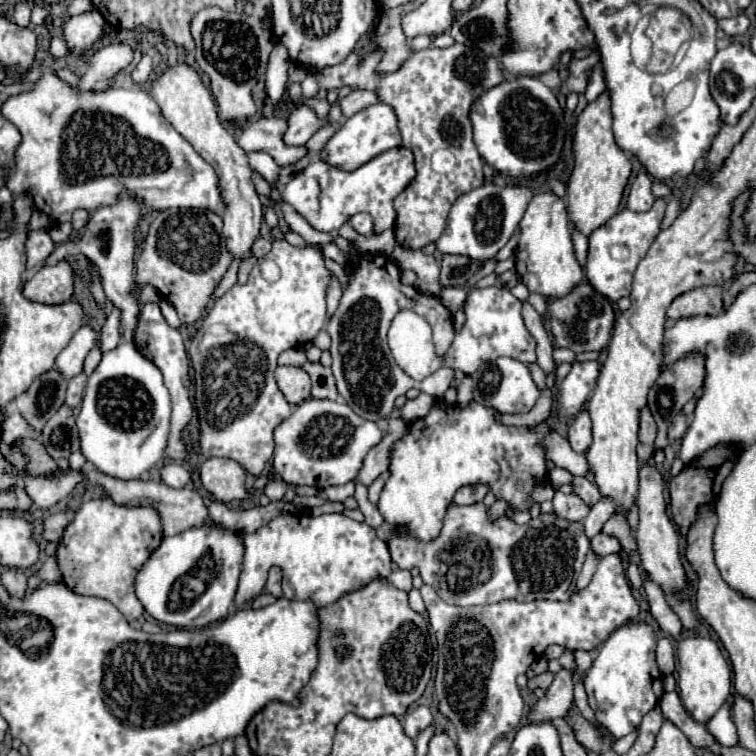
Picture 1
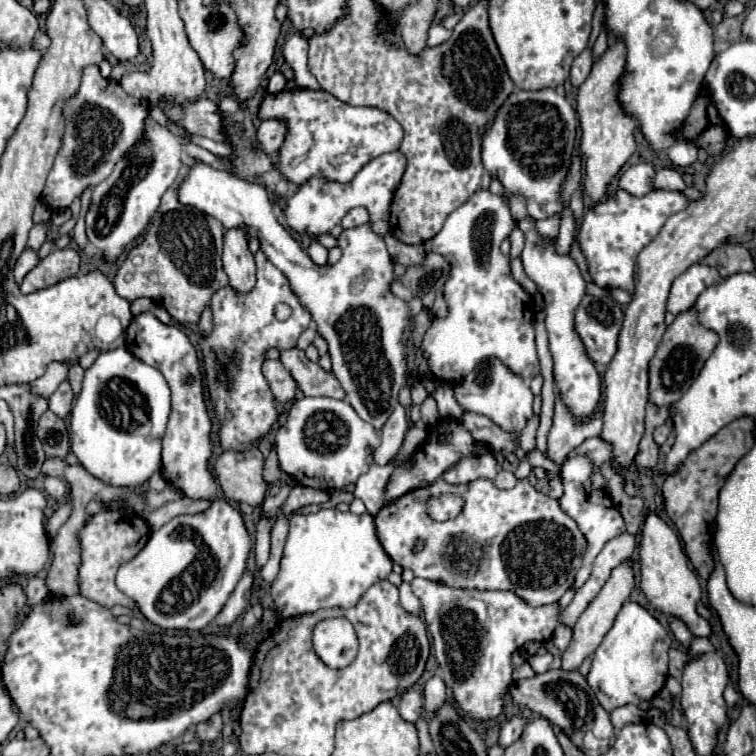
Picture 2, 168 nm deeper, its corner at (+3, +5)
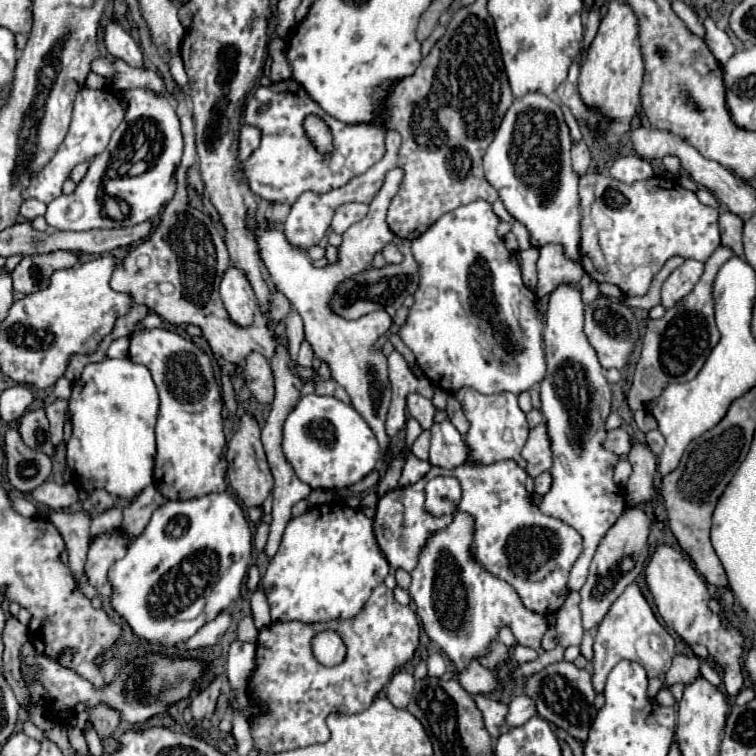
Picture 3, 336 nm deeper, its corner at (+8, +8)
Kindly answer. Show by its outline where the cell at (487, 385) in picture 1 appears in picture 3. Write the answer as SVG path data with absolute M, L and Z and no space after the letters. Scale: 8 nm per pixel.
M462 387L454 393L454 397L462 403L464 415L470 423L468 433L464 435L466 447L470 449L470 461L468 465L492 465L498 461L514 459L523 469L526 461L522 459L520 451L528 437L528 423L526 415L518 407L518 397L514 393L494 393L494 395L482 395L474 389Z

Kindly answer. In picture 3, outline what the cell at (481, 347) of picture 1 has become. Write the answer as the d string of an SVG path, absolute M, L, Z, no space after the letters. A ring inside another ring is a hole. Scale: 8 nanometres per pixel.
M480 199L442 215L426 233L412 241L420 283L414 293L414 305L408 309L406 323L400 327L398 335L406 347L414 351L424 375L446 393L470 387L486 395L502 391L520 395L540 383L546 373L542 343L544 321L538 317L536 297L522 283L520 267L512 261L512 253L506 249L504 241L496 235L496 225L498 217L492 205ZM458 323L472 323L478 327L478 343L482 349L458 349Z

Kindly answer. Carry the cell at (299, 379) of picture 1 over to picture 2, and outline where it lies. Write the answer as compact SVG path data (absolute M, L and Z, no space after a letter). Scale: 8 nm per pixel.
M265 360L263 374L265 374L277 402L293 402L293 398L297 394L297 384L295 384L295 378L291 376L291 372L287 372L283 368L283 364L279 364L279 360Z

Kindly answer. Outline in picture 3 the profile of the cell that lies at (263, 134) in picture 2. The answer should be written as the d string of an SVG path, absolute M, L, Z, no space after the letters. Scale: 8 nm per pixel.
M244 125L238 135L238 163L244 163L258 145L260 145L260 131L256 127Z

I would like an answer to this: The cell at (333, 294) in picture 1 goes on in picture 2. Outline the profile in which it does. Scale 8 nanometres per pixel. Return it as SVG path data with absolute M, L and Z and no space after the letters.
M311 242L307 254L311 256L311 260L313 260L317 266L327 266L327 250L325 250L319 242Z

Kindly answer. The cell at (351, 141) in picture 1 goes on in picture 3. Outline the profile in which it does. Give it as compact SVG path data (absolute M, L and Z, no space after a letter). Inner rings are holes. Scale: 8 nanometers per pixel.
M280 81L272 83L268 87L260 87L244 109L244 121L246 125L252 125L260 129L262 141L258 149L240 165L240 171L244 173L244 179L254 195L268 203L286 203L292 205L302 193L328 193L330 189L338 189L346 185L350 179L362 175L370 165L380 161L384 157L384 127L376 123L368 125L346 125L314 103L308 93L294 81ZM262 103L268 103L270 109L266 113L258 113L258 107ZM306 115L318 115L326 121L326 125L332 129L334 135L334 151L330 157L322 157L316 153L312 143L306 139L302 121Z

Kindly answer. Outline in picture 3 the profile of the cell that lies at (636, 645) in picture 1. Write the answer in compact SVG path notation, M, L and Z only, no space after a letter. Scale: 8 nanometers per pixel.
M632 583L624 589L624 593L614 601L614 605L610 607L610 611L606 613L606 617L600 621L598 629L596 629L596 637L594 637L594 659L592 659L592 665L594 665L594 673L592 673L592 683L594 683L594 689L598 693L604 691L604 683L606 683L606 677L610 673L610 669L622 661L622 659L630 659L630 661L638 661L642 663L640 655L638 655L638 641L642 641L642 637L648 637L648 635L656 635L658 639L664 641L664 647L666 647L666 659L664 659L664 665L662 667L646 667L648 671L648 677L660 677L662 673L666 673L666 669L670 667L670 659L672 659L672 651L674 651L674 639L672 635L658 623L658 619L654 617L652 609L650 609L650 603L646 601L646 597L642 595L638 583Z

